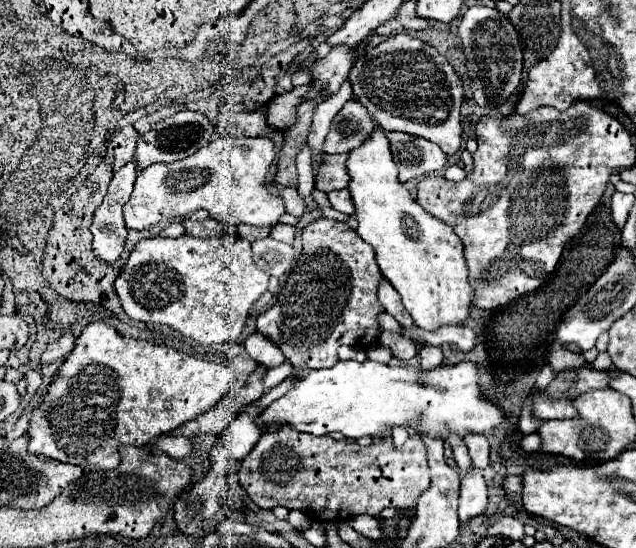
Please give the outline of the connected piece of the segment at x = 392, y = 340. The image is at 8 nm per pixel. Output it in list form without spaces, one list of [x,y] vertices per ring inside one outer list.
[[[382,331],[378,343],[384,345],[384,347],[388,345],[392,355],[398,357],[398,359],[404,359],[404,361],[410,361],[418,355],[418,347],[414,345],[414,341],[404,339],[404,337],[400,337],[398,333],[392,333],[392,331]]]

